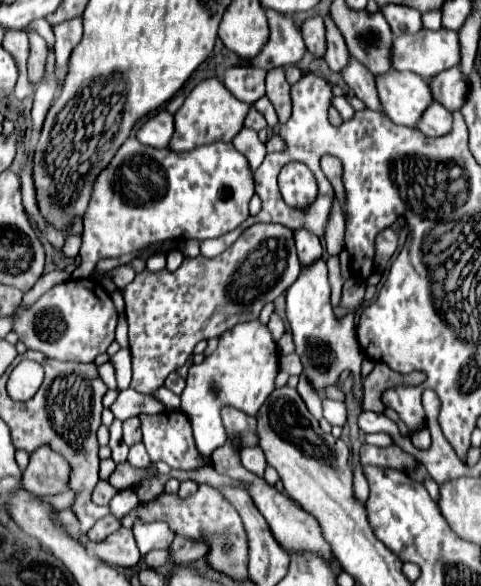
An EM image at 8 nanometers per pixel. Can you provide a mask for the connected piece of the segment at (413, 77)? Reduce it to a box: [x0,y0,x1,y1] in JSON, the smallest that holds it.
[375,70,433,128]

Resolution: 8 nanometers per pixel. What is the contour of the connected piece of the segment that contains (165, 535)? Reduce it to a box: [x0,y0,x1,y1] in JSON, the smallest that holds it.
[133,518,173,556]

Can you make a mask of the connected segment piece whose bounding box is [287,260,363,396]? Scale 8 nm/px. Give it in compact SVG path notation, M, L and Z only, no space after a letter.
M323 260L315 262L311 268L303 268L299 278L287 290L287 320L293 332L295 352L303 362L303 374L309 384L323 396L327 386L333 386L341 372L361 370L363 350L355 336L353 316L337 318L331 304L331 286L327 280L327 266Z

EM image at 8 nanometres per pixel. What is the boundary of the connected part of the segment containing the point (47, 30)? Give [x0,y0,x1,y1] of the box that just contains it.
[31,18,55,50]

